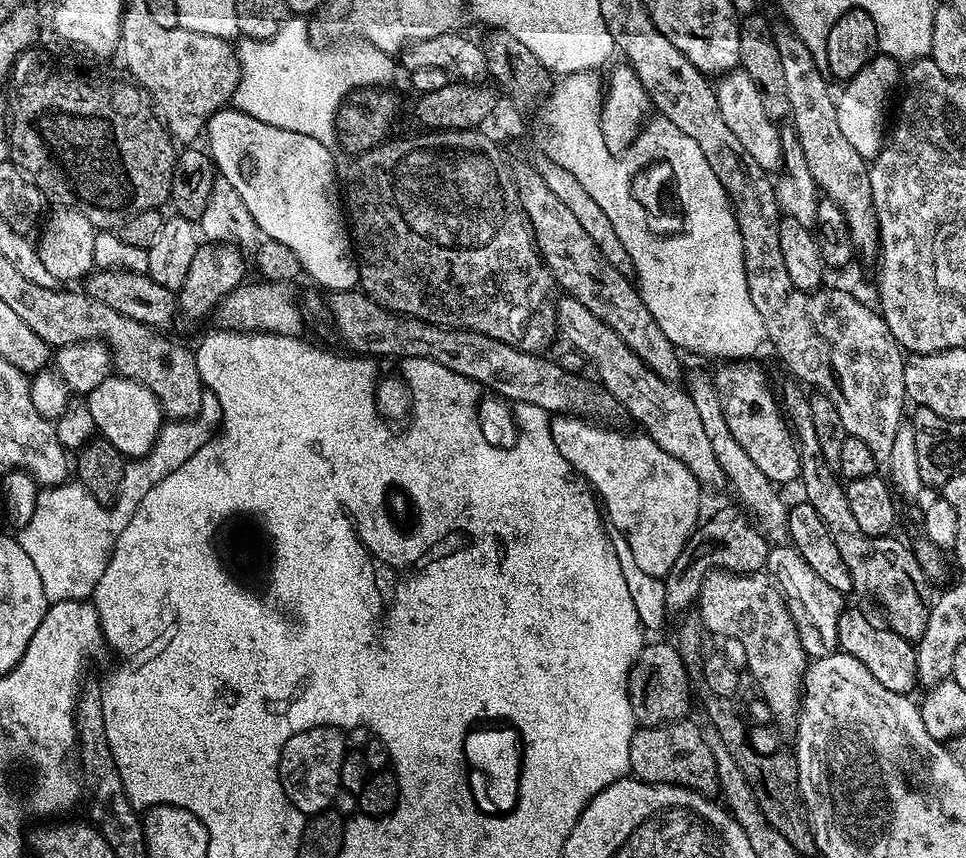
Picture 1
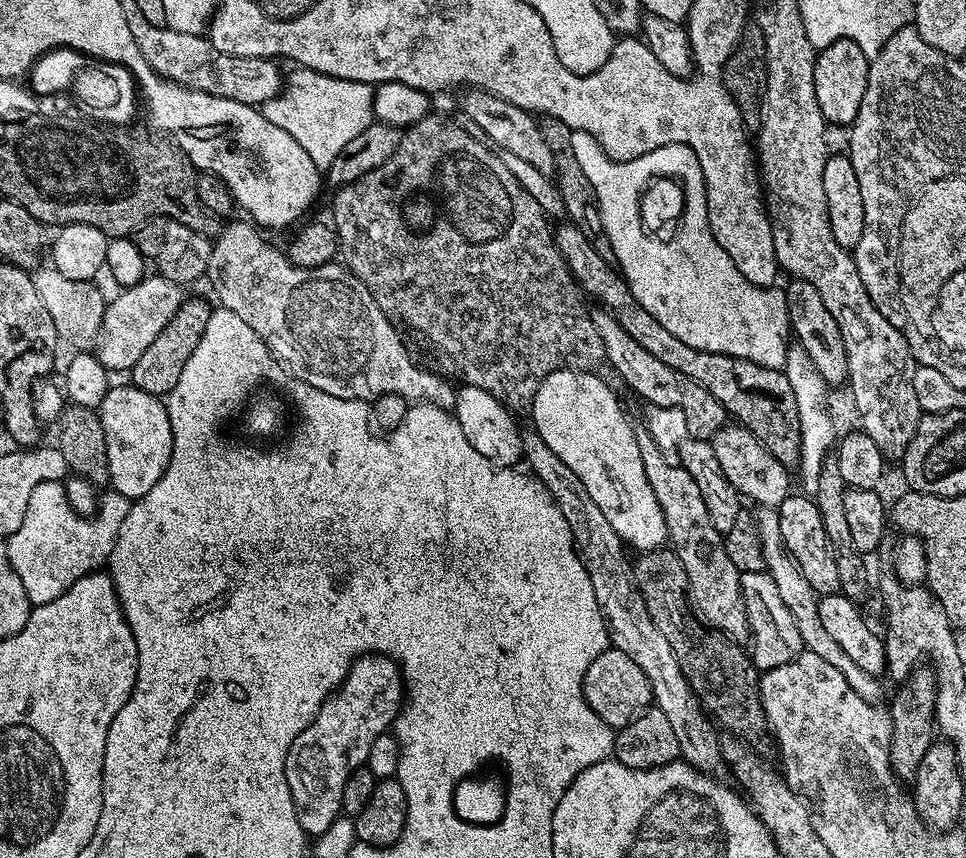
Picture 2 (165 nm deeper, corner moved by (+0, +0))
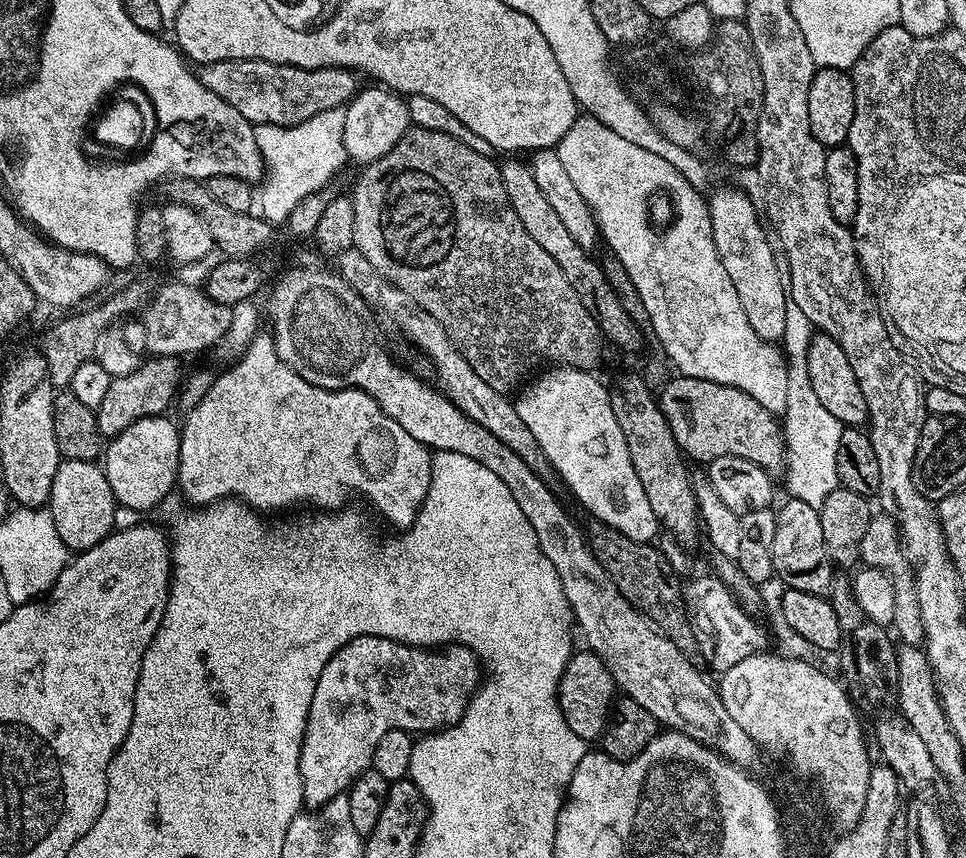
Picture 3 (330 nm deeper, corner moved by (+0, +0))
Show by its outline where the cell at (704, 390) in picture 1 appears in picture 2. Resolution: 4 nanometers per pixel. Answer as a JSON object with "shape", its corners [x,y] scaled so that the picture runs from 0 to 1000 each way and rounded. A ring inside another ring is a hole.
{"shape":[[[784,591],[782,596],[783,617],[781,617],[781,624],[787,631],[792,663],[797,674],[801,676],[801,681],[805,685],[806,696],[813,703],[814,710],[818,711],[818,717],[822,720],[827,738],[830,739],[830,748],[833,756],[847,762],[859,776],[863,776],[865,781],[872,784],[873,789],[877,793],[878,801],[884,804],[894,817],[908,819],[910,817],[909,814],[913,809],[912,794],[908,789],[896,786],[894,781],[889,780],[873,761],[872,753],[867,753],[867,748],[863,748],[862,741],[855,739],[855,733],[852,732],[849,717],[847,717],[847,696],[843,683],[839,683],[839,678],[834,678],[834,674],[830,670],[830,664],[826,664],[822,650],[814,641],[814,636],[810,632],[810,618],[805,614],[803,593]]]}

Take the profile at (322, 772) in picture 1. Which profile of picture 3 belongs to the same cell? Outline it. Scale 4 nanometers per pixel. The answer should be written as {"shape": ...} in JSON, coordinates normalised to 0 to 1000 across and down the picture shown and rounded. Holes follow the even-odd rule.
{"shape":[[[372,741],[358,753],[354,753],[337,772],[333,786],[329,790],[329,800],[325,800],[325,814],[321,818],[319,829],[319,840],[315,843],[315,864],[311,871],[311,911],[313,915],[313,932],[320,943],[330,944],[335,937],[342,935],[352,924],[359,924],[364,913],[379,897],[384,896],[385,885],[387,883],[387,869],[391,869],[392,862],[404,851],[420,851],[428,855],[442,855],[453,853],[458,848],[466,848],[475,845],[476,838],[480,836],[480,829],[484,826],[484,818],[493,807],[499,793],[499,774],[490,756],[483,755],[480,751],[465,751],[454,758],[444,758],[441,755],[430,755],[423,751],[413,751],[404,744],[394,741]]]}

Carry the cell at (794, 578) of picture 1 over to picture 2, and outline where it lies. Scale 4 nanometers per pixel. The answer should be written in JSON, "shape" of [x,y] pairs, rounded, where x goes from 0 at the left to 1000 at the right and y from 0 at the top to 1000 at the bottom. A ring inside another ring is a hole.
{"shape":[[[769,666],[766,670],[766,689],[769,692],[770,709],[773,711],[775,735],[778,738],[776,768],[781,777],[792,783],[816,775],[828,765],[828,761],[833,759],[830,739],[827,738],[818,711],[814,710],[813,703],[806,696],[805,685],[794,666]]]}

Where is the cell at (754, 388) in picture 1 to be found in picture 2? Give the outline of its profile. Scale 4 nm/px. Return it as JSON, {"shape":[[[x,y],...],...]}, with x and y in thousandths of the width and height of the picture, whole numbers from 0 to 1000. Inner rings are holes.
{"shape":[[[761,492],[751,493],[748,499],[744,499],[740,508],[735,514],[739,524],[739,534],[743,534],[743,543],[747,543],[747,552],[752,552],[752,562],[760,566],[760,571],[765,573],[771,584],[780,583],[780,589],[788,592],[804,593],[807,586],[818,577],[816,569],[817,547],[776,501],[772,501],[767,494]]]}

